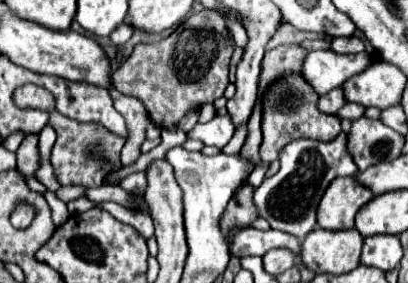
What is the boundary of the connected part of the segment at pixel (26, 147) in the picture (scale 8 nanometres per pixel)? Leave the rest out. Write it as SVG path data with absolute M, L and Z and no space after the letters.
M38 135L32 139L24 139L16 151L18 157L18 171L24 175L34 175L38 169Z

